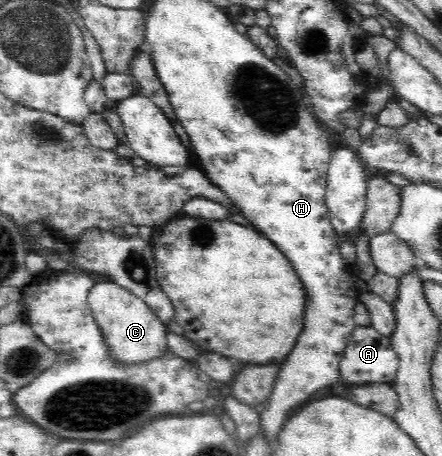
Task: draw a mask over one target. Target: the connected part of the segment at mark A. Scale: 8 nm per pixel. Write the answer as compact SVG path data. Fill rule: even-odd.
M357 326L347 339L345 355L341 359L339 367L340 380L349 385L361 385L363 383L385 383L394 385L398 373L399 358L392 347L392 340L376 329L369 326Z

